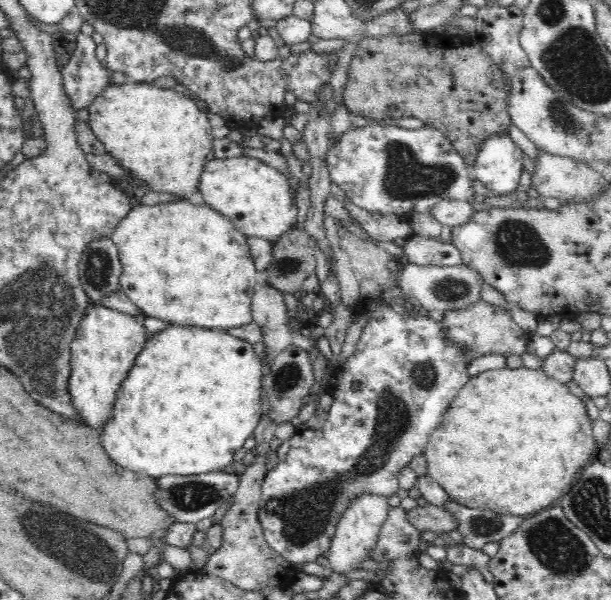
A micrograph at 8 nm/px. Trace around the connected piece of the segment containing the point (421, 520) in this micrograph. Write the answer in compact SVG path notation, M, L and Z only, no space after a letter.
M427 504L426 507L415 507L407 511L407 522L420 533L434 531L444 537L448 532L457 529L455 516L442 509L441 506Z

